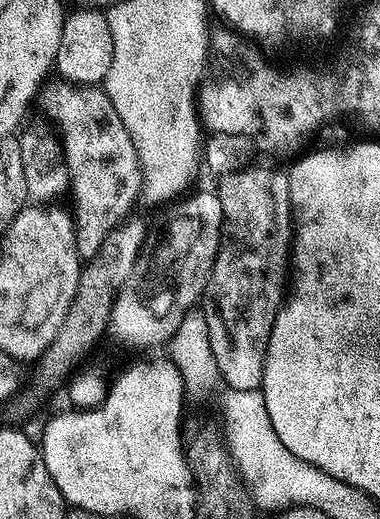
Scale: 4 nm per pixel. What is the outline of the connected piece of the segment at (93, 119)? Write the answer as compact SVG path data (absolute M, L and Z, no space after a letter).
M68 83L56 84L53 86L50 84L44 90L43 98L45 97L46 109L55 117L53 121L59 128L59 136L65 148L71 193L77 196L77 209L75 208L77 250L82 262L88 263L103 247L103 239L107 239L111 230L134 212L133 204L136 203L137 197L139 201L143 193L141 164L135 151L135 143L127 127L123 127L123 119L119 119L119 111L115 111L104 88L76 87Z

